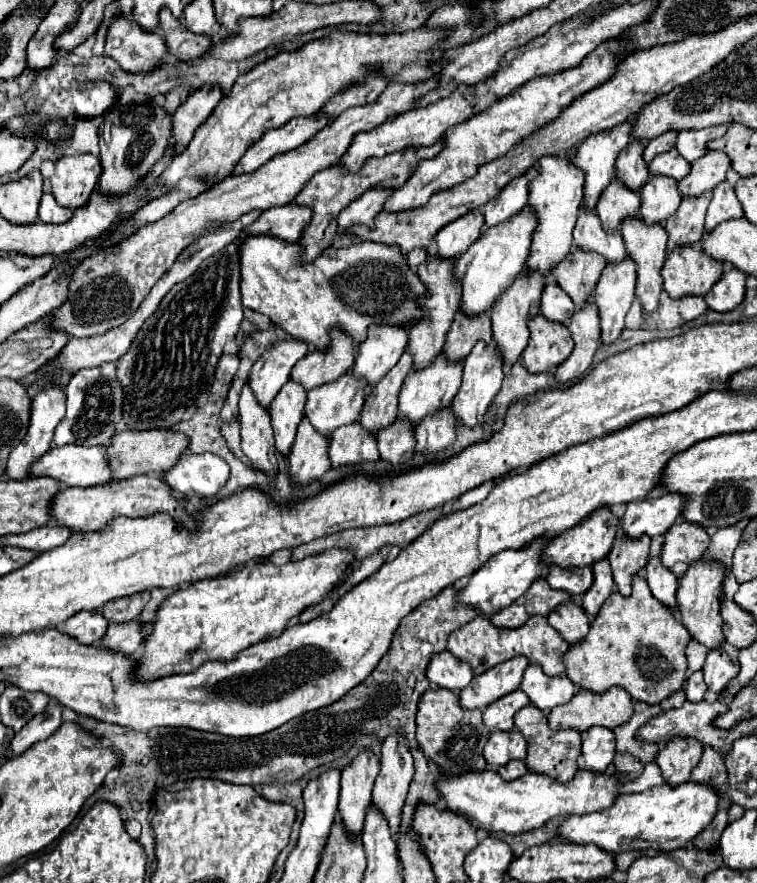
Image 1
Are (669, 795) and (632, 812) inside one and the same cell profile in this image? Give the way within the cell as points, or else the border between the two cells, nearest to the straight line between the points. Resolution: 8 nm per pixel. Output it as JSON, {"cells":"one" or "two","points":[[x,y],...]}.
{"cells":"one","points":[[648,800]]}

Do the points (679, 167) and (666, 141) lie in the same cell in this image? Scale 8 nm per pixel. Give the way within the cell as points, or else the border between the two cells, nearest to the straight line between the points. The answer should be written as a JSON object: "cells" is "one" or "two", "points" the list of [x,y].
{"cells":"two","points":[[648,165],[659,154],[664,154],[665,152],[674,149]]}

